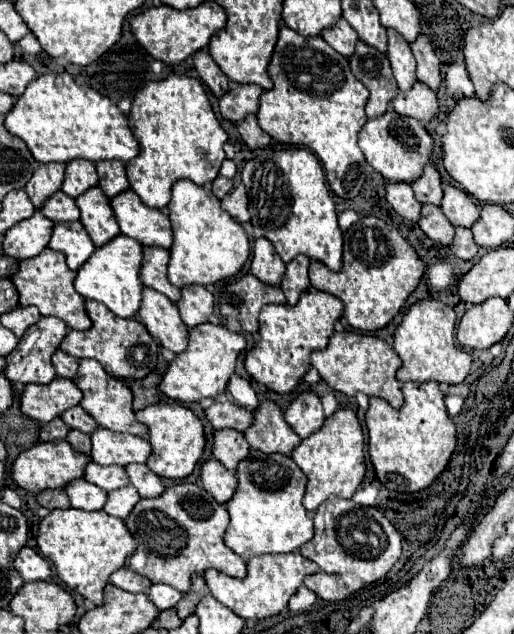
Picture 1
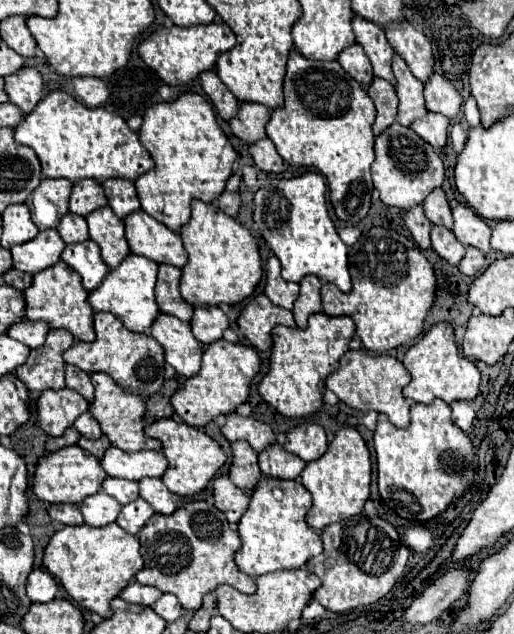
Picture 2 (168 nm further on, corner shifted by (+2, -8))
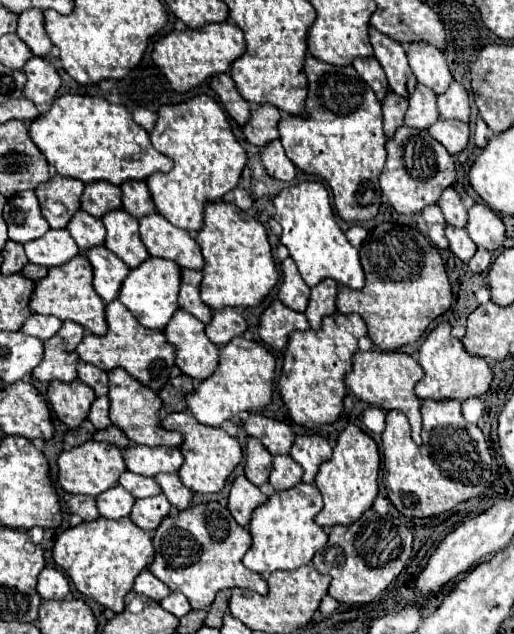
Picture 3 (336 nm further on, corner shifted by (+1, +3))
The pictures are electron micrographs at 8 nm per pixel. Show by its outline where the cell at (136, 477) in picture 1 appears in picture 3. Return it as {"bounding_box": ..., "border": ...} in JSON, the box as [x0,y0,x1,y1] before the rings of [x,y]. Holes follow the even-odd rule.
{"bounding_box":[153,473,191,509],"border":[[[159,473],[153,477],[157,481],[157,485],[161,487],[161,491],[165,493],[165,497],[169,499],[169,503],[177,509],[187,509],[191,505],[191,489],[187,489],[177,475],[171,473]]]}

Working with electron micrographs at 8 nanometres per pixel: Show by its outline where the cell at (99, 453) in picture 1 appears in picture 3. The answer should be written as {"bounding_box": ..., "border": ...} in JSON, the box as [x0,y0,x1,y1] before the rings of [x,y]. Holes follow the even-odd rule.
{"bounding_box":[123,445,183,477],"border":[[[129,445],[123,451],[127,471],[153,477],[155,473],[177,473],[183,463],[183,455],[177,447],[147,447]]]}

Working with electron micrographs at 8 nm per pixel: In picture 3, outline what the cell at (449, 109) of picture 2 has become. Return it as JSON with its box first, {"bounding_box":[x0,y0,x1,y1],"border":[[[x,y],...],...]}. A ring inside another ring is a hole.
{"bounding_box":[437,81,469,121],"border":[[[451,81],[447,93],[437,95],[437,109],[439,115],[443,119],[461,119],[461,121],[469,121],[469,95],[467,89],[457,83]]]}

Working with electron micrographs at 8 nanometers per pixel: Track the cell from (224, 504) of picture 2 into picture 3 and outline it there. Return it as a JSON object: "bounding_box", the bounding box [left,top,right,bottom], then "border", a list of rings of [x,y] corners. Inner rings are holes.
{"bounding_box":[229,475,267,527],"border":[[[239,475],[233,483],[231,483],[231,491],[229,491],[229,511],[235,517],[235,521],[243,527],[249,525],[251,519],[251,511],[261,505],[267,499],[267,495],[263,495],[259,491],[259,487],[255,487],[251,481],[247,481],[245,475]]]}

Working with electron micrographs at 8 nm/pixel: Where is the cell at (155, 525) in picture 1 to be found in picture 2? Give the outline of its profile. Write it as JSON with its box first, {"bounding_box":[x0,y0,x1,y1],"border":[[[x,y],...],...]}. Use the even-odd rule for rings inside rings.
{"bounding_box":[136,502,256,610],"border":[[[188,502],[170,516],[154,514],[140,532],[140,544],[144,570],[136,574],[136,580],[160,592],[174,594],[186,610],[198,610],[202,596],[220,584],[228,584],[242,594],[256,592],[254,580],[240,572],[234,562],[234,552],[240,548],[238,530],[208,502]]]}

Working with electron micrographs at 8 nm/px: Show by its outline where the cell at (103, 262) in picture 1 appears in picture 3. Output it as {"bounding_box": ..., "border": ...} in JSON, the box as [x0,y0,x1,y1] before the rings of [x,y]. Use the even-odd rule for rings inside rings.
{"bounding_box":[117,257,179,329],"border":[[[147,257],[139,267],[131,269],[131,273],[125,277],[117,299],[133,313],[133,317],[141,325],[149,329],[163,329],[171,315],[179,309],[177,295],[179,295],[179,267],[173,261],[161,257]]]}

